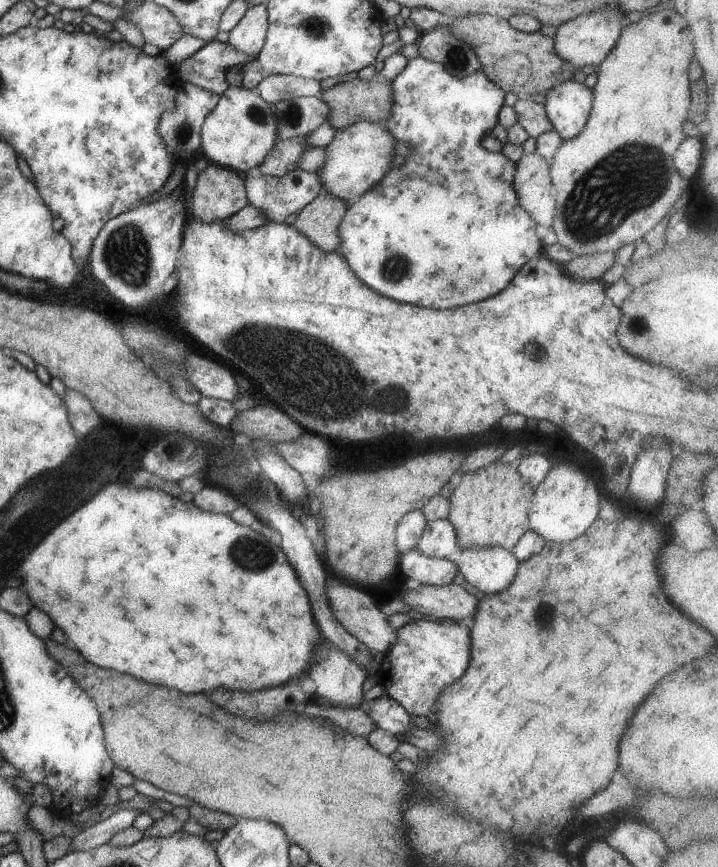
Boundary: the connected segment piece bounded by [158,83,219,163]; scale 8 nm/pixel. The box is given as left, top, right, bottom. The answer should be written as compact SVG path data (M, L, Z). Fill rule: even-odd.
M182 83L180 92L176 94L176 106L172 110L162 112L160 116L160 124L158 124L158 132L164 140L164 144L168 146L168 152L172 152L174 160L182 162L200 147L200 128L204 118L208 116L208 112L219 102L219 96L213 91L192 85L191 83Z

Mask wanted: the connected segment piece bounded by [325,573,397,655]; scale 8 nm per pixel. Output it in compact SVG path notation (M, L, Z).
M328 573L325 584L326 598L328 598L330 610L334 618L342 624L342 627L360 640L373 654L375 652L385 655L392 644L396 644L397 631L386 622L387 616L378 608L377 601L372 596L360 590L357 586L348 584L346 580L334 578Z

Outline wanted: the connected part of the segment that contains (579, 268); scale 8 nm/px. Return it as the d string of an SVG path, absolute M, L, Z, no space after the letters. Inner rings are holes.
M602 252L590 255L581 255L564 265L564 270L578 280L602 280L602 276L614 266L616 252Z

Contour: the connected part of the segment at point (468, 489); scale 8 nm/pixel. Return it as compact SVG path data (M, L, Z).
M494 462L456 479L456 489L450 496L448 522L456 530L462 548L504 548L508 552L529 530L528 512L534 492L528 482L520 478L515 463Z

